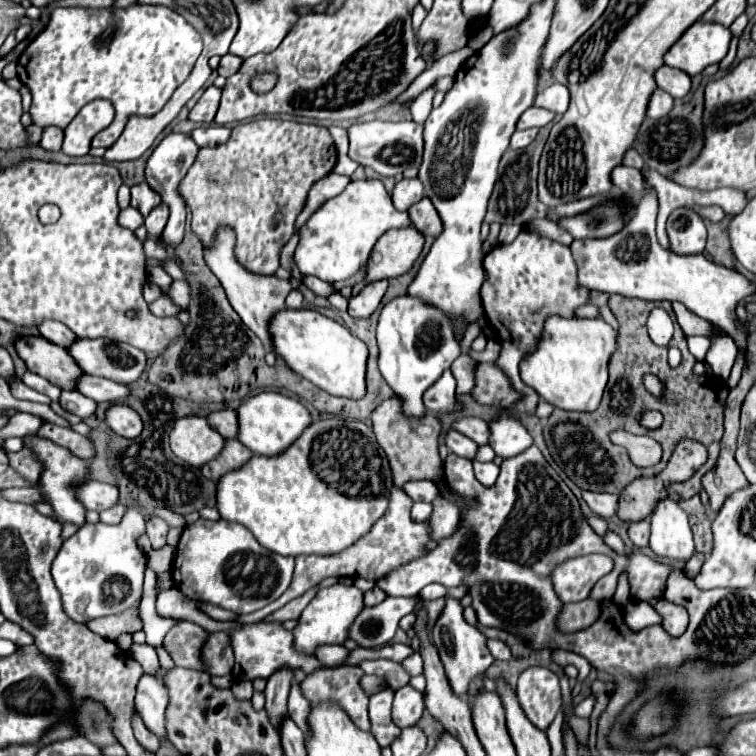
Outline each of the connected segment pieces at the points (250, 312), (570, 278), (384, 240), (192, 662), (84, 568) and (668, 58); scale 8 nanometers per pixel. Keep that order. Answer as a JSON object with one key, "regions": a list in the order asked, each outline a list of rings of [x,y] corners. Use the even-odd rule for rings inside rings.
{"regions":[[[[221,228],[219,236],[213,244],[213,248],[205,250],[205,262],[211,268],[211,272],[219,278],[221,286],[227,292],[227,298],[233,306],[233,310],[239,314],[239,318],[243,320],[243,324],[247,328],[251,328],[259,340],[263,342],[267,352],[275,352],[271,334],[269,334],[269,324],[271,324],[271,316],[275,316],[275,312],[287,310],[285,306],[285,298],[291,292],[291,284],[289,280],[279,280],[275,276],[257,276],[247,272],[233,256],[233,244],[235,244],[235,234],[231,228]]],[[[523,228],[511,244],[495,246],[485,256],[483,266],[487,270],[487,278],[481,286],[483,310],[489,318],[489,326],[495,332],[495,340],[501,344],[501,354],[495,360],[495,366],[521,394],[511,410],[521,414],[535,414],[539,394],[523,384],[519,376],[519,364],[537,348],[547,316],[557,314],[563,318],[575,318],[575,310],[589,302],[589,292],[577,284],[577,264],[569,252],[569,246],[539,238],[527,228]],[[503,328],[507,328],[509,334],[503,334]]],[[[413,226],[403,230],[387,230],[371,252],[367,264],[367,278],[353,287],[351,297],[356,296],[367,283],[397,278],[409,272],[415,260],[421,256],[423,244],[423,234]]],[[[183,620],[167,632],[167,636],[163,638],[163,646],[173,658],[175,666],[191,670],[207,670],[201,656],[201,648],[207,638],[209,638],[207,630],[203,630],[193,622]]],[[[129,508],[123,520],[115,526],[83,524],[67,538],[53,560],[53,580],[63,600],[65,614],[81,624],[95,618],[111,616],[137,608],[143,596],[143,574],[147,558],[137,546],[137,538],[145,534],[145,518],[139,510]]],[[[695,22],[665,54],[665,64],[695,76],[709,64],[719,64],[731,42],[731,30],[711,22]]]]}

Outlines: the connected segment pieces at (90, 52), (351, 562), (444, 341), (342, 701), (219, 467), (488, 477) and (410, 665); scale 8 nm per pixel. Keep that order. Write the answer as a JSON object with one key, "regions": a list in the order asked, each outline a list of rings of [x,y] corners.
{"regions":[[[[133,4],[131,8],[55,8],[45,30],[23,50],[17,60],[17,74],[21,82],[31,90],[33,102],[29,108],[31,120],[37,126],[59,126],[65,128],[77,112],[95,98],[105,98],[115,108],[115,120],[93,138],[93,146],[109,148],[121,136],[131,116],[155,116],[181,86],[195,60],[203,50],[199,32],[175,10],[167,6]]],[[[393,488],[387,512],[375,522],[375,526],[371,528],[369,534],[365,534],[351,548],[347,548],[335,556],[297,556],[295,558],[295,574],[293,574],[291,586],[285,590],[285,594],[281,598],[277,598],[275,602],[267,604],[265,608],[261,608],[253,614],[239,616],[237,620],[245,622],[245,624],[261,622],[267,614],[283,608],[293,598],[299,598],[309,588],[317,586],[323,578],[329,578],[329,576],[353,576],[353,578],[357,578],[357,576],[361,576],[367,580],[381,580],[383,576],[387,576],[387,572],[393,572],[395,568],[409,564],[411,560],[417,560],[417,556],[425,556],[429,552],[427,544],[431,542],[431,524],[429,524],[429,520],[415,522],[411,518],[411,506],[413,506],[413,500],[403,490]]],[[[401,296],[385,304],[379,316],[377,326],[377,342],[379,342],[379,370],[393,392],[403,400],[403,412],[409,416],[423,416],[427,408],[421,402],[423,392],[449,370],[451,362],[459,356],[459,342],[453,338],[447,316],[423,304],[417,298]]],[[[359,666],[317,668],[315,672],[305,676],[299,688],[301,694],[311,704],[335,702],[347,712],[347,716],[357,728],[369,730],[369,716],[367,716],[369,696],[361,688],[363,676],[365,672]]],[[[229,440],[229,442],[225,444],[221,456],[215,458],[213,462],[205,464],[205,466],[201,468],[201,472],[203,472],[203,476],[207,476],[209,480],[219,482],[221,476],[243,468],[251,458],[253,458],[253,452],[251,452],[247,446],[239,444],[239,440]]],[[[473,462],[473,468],[475,468],[475,476],[477,476],[477,480],[483,484],[483,486],[491,486],[495,480],[497,480],[497,476],[499,476],[499,466],[495,466],[493,462],[487,462],[487,464],[483,464],[483,462]]],[[[417,652],[417,654],[407,656],[407,658],[401,662],[401,666],[403,666],[403,668],[405,668],[405,672],[407,672],[407,674],[411,674],[411,676],[419,676],[419,674],[423,672],[423,660],[421,660],[419,652]]]]}

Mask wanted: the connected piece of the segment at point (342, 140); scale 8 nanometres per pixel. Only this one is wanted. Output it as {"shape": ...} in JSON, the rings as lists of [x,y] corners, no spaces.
{"shape":[[[329,126],[329,132],[333,136],[333,142],[337,146],[337,154],[345,156],[347,154],[347,146],[349,146],[349,138],[347,138],[347,130],[339,128],[339,126]]]}

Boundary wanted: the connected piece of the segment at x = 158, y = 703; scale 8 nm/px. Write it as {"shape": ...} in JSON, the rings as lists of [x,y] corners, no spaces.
{"shape":[[[143,674],[137,684],[135,708],[141,714],[147,728],[165,738],[165,708],[167,708],[167,688],[151,674]]]}

